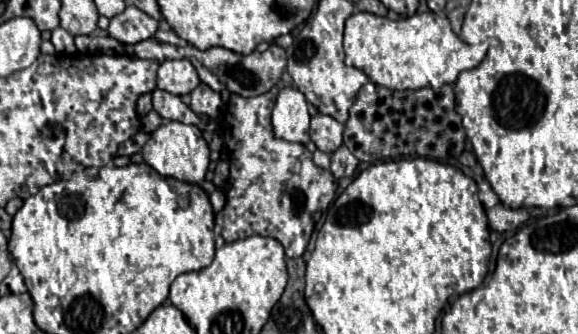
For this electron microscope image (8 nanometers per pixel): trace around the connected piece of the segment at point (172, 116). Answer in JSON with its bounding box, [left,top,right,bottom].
[151,89,199,125]

